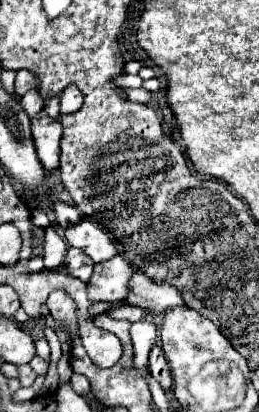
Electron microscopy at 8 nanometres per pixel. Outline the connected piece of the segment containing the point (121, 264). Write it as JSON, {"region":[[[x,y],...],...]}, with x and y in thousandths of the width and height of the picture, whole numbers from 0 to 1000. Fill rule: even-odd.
{"region":[[[459,617],[429,636],[367,646],[359,675],[344,680],[344,728],[359,733],[444,733],[498,714],[498,680],[537,655]]]}

